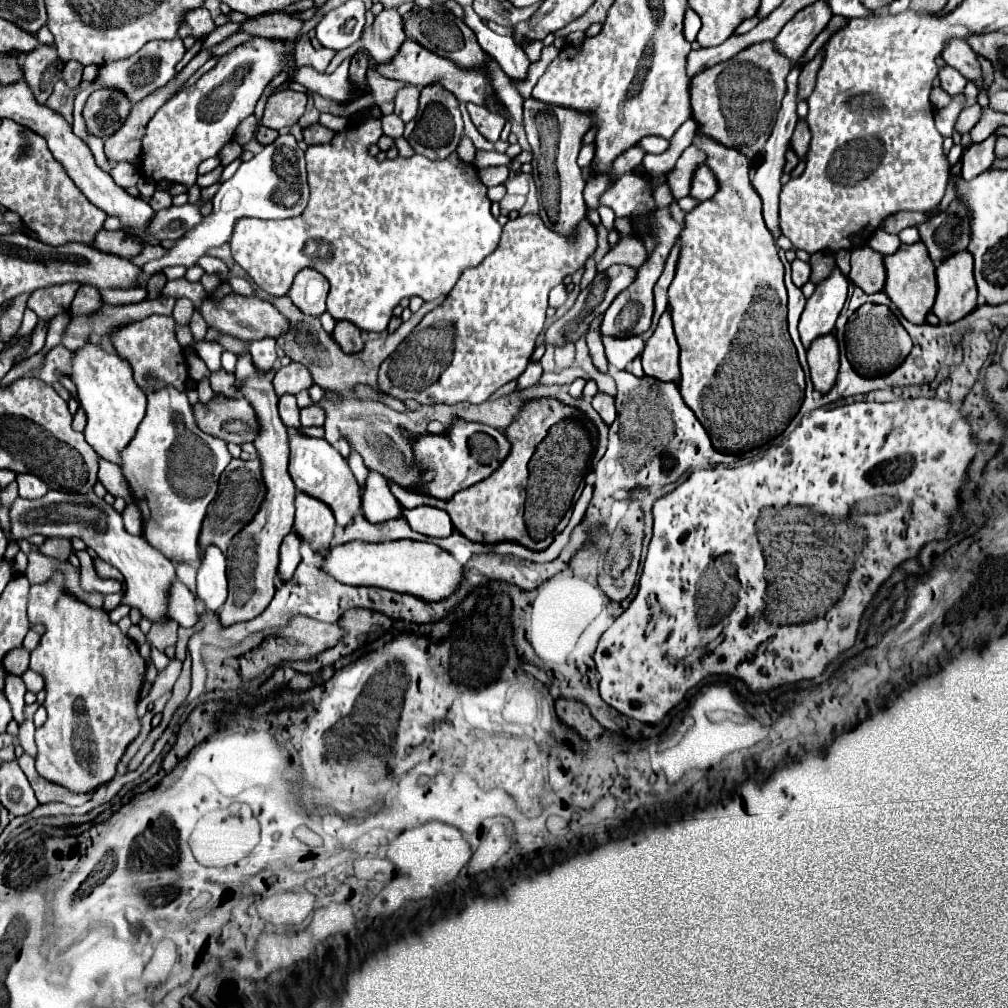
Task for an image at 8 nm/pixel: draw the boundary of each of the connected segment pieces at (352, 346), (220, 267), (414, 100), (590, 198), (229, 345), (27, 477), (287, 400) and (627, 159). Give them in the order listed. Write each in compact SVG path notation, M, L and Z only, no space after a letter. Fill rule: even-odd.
M338 321L334 327L332 337L338 341L344 353L358 353L364 347L362 341L362 331L354 327L350 321Z
M202 257L202 259L198 259L196 265L202 267L206 273L218 273L218 275L222 275L228 281L228 267L220 259L216 259L216 257Z
M406 85L402 87L398 93L396 93L396 99L394 99L394 113L404 121L408 123L410 119L414 119L416 111L418 111L418 97L420 97L420 89L416 85Z
M596 175L586 183L584 189L584 199L586 199L586 207L596 211L600 207L598 199L602 195L602 191L606 191L606 187L610 187L610 179L606 179L606 175Z
M220 334L218 343L221 344L225 350L231 351L236 355L242 355L242 353L246 351L246 343L244 341L226 334Z
M30 473L16 475L16 481L18 481L18 493L24 499L38 499L38 497L46 495L46 491L48 491L46 483L42 479L30 475Z
M282 395L280 403L278 403L278 411L280 411L280 419L282 419L284 425L300 427L298 405L296 405L296 397L294 395Z
M630 147L618 159L614 159L610 171L616 171L614 175L624 175L626 171L634 171L642 163L642 157L644 157L644 151L640 147Z

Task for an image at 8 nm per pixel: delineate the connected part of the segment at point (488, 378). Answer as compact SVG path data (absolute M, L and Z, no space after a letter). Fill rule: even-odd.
M524 215L520 219L508 221L504 225L502 239L496 251L488 255L476 269L464 271L462 279L454 285L454 291L450 291L446 301L434 311L430 311L408 335L408 339L398 345L398 351L394 351L394 355L390 355L380 365L380 391L400 401L414 399L416 403L486 401L498 387L522 375L534 351L536 337L544 329L550 289L562 283L564 277L582 269L596 249L598 231L588 217L578 223L578 231L572 237L550 231L550 227L546 227L538 215Z

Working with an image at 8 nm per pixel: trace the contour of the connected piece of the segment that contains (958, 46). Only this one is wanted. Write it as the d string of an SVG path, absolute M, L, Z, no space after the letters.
M950 39L950 43L942 49L942 57L948 65L956 67L966 79L974 79L978 81L978 87L982 87L980 65L976 61L974 51L970 51L970 45L964 39Z

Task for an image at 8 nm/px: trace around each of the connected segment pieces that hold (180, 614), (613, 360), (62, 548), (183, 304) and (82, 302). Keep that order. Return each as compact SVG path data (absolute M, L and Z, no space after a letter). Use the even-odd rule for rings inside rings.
M172 581L172 587L168 589L168 617L182 627L192 627L198 619L196 597L180 581Z
M606 337L604 339L604 347L606 347L606 357L608 363L616 369L626 369L626 365L642 353L644 349L644 341L640 337L624 337L624 339L614 339L614 337Z
M52 537L48 539L44 545L40 545L40 551L58 559L66 559L68 557L68 539L62 537Z
M178 299L176 301L176 307L174 307L174 313L172 313L172 317L176 319L176 325L188 325L190 323L190 317L192 317L192 313L194 313L194 305L192 305L192 301L188 301L188 299Z
M82 285L78 295L74 297L72 301L72 307L70 307L70 315L72 317L82 317L82 315L94 315L102 309L102 297L98 293L96 287L90 287L90 285Z

